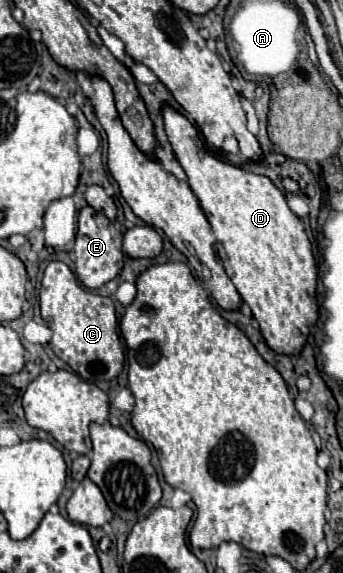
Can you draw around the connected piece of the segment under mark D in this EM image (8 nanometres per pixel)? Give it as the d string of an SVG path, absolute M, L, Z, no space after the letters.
M164 107L164 127L168 141L176 153L176 159L188 175L188 185L198 197L200 207L208 223L212 225L212 231L216 235L216 249L224 263L226 275L242 295L244 303L252 309L254 319L260 323L262 337L266 339L272 351L280 355L298 355L306 345L310 327L318 321L318 301L316 301L318 269L302 221L290 211L284 193L276 189L268 177L254 175L244 171L242 167L214 159L204 149L196 127L186 117L176 113L172 107Z

